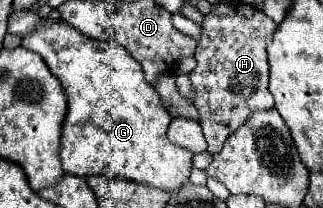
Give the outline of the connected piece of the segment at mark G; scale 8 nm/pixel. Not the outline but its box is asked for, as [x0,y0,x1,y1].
[21,19,193,191]

